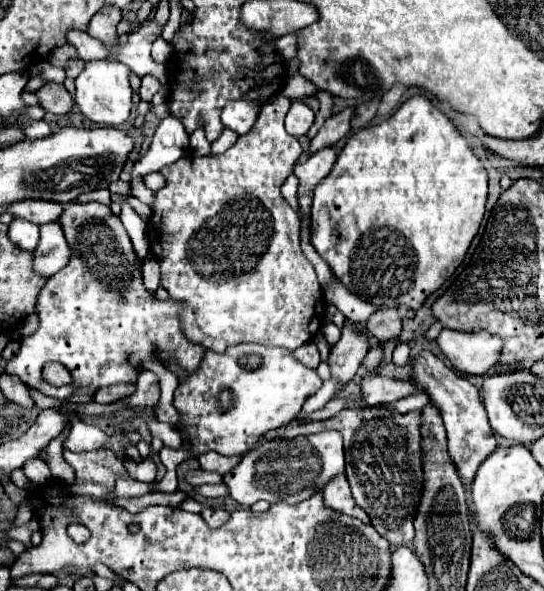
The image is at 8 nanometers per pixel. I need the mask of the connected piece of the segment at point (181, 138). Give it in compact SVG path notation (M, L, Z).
M165 117L147 149L147 153L135 163L133 179L151 171L161 171L169 163L181 159L181 155L189 155L189 135L185 135L185 127L175 117Z

